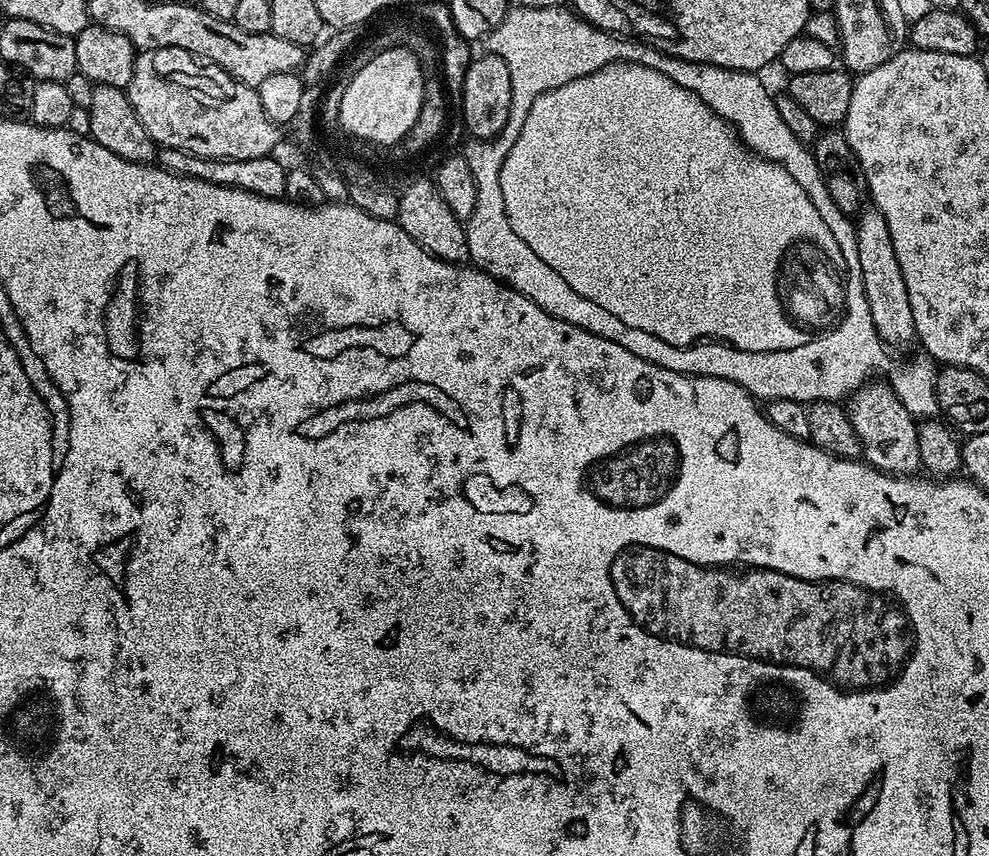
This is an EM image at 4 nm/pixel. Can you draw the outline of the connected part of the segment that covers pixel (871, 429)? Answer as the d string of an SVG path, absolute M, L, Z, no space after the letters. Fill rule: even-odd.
M880 378L869 379L851 396L847 397L848 417L854 426L854 434L860 439L862 456L879 472L891 472L897 476L911 476L921 471L918 452L917 421L900 401L900 393L894 387L883 384Z

